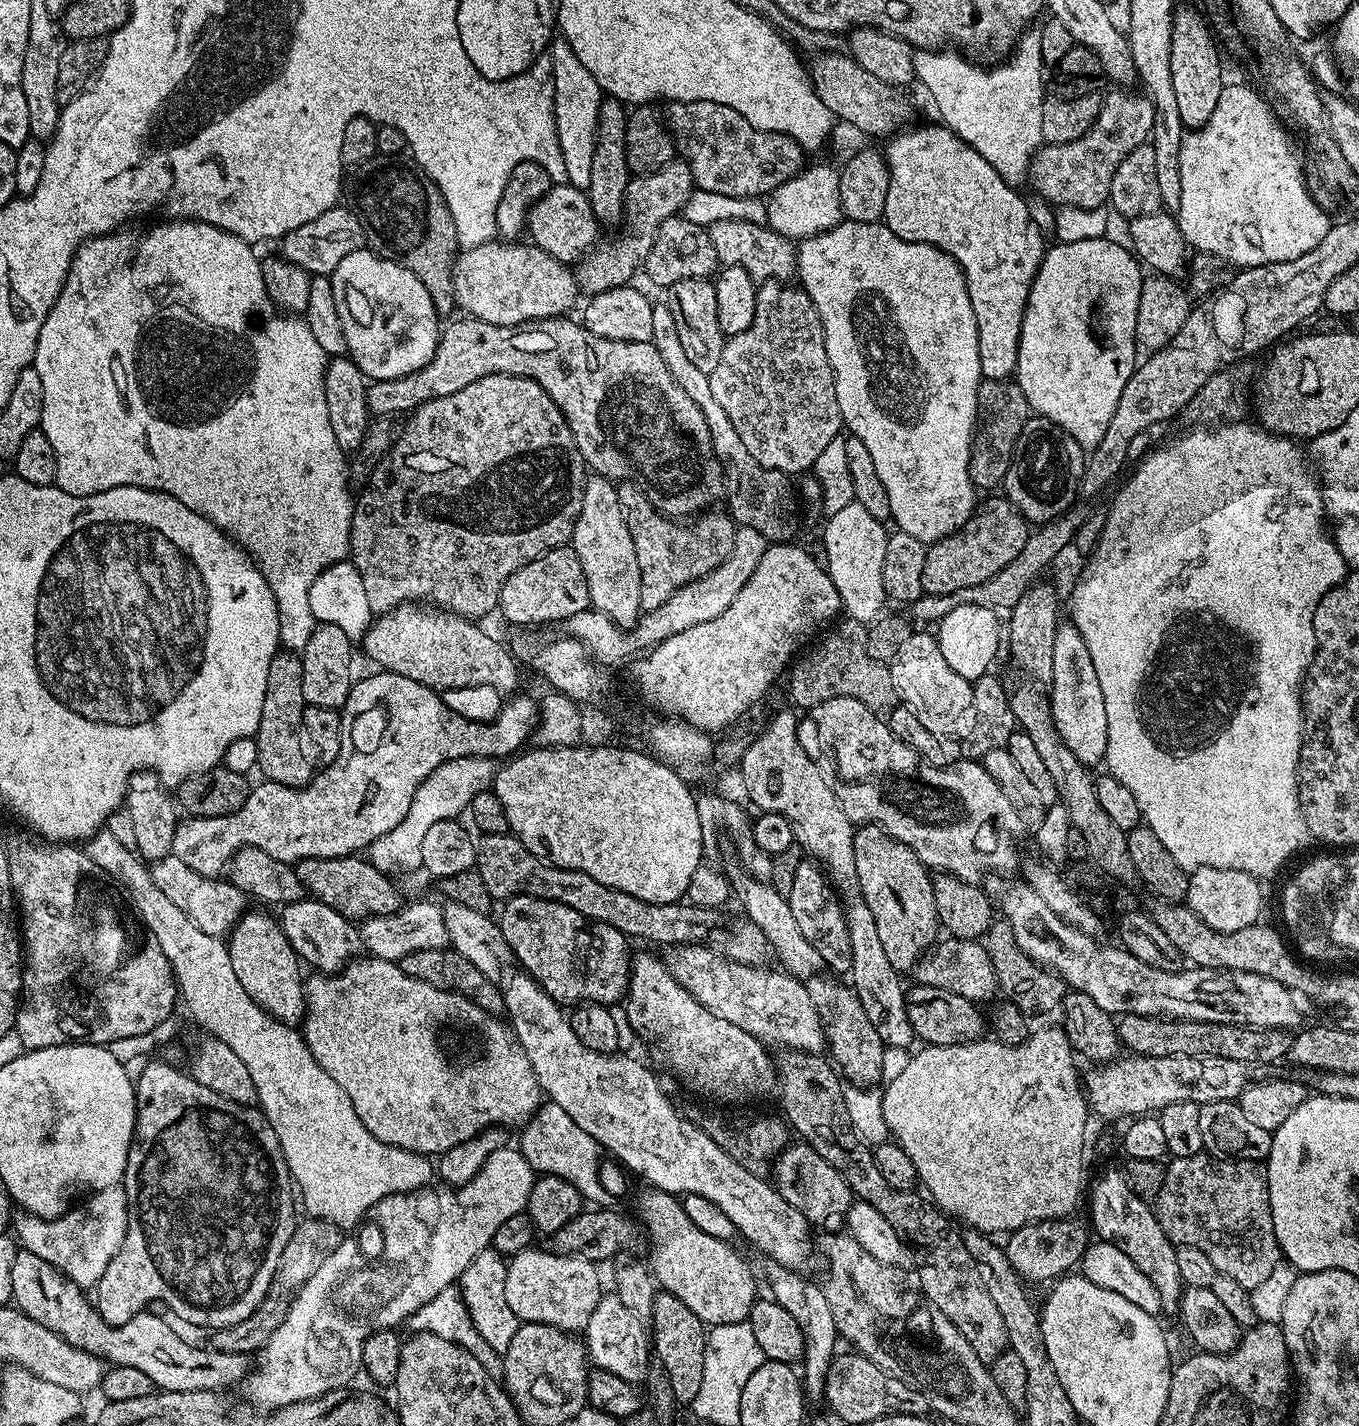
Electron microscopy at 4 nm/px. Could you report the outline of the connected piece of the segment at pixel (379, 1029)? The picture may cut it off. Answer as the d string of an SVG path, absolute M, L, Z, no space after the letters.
M373 955L351 960L345 968L331 974L312 974L304 980L304 1007L306 1009L302 1021L302 1039L308 1046L308 1053L316 1059L318 1066L342 1086L344 1093L350 1098L354 1112L368 1130L384 1144L405 1148L420 1156L439 1157L440 1153L458 1146L458 1142L466 1142L479 1135L483 1128L503 1126L505 1129L520 1130L532 1118L542 1105L542 1089L538 1078L526 1058L524 1047L516 1041L511 1027L499 1015L482 1010L482 1006L466 998L461 992L450 988L440 988L437 984L422 982L418 978L410 978L394 960L377 960Z

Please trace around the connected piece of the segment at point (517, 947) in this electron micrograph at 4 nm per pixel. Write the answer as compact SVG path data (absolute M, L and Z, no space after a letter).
M515 896L503 901L502 908L504 909L498 915L502 938L506 938L508 948L515 961L521 963L519 965L523 971L537 980L553 1000L568 1006L576 1006L581 1002L616 1006L619 1000L621 1003L627 997L628 980L632 976L632 956L628 952L630 940L614 926L585 922L586 919L578 910L571 909L562 902L536 897Z

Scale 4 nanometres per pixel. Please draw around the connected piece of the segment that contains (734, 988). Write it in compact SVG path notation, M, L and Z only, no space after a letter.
M703 943L678 944L667 949L666 963L668 969L678 978L710 1014L718 1014L718 1018L726 1018L726 1022L734 1022L746 1034L763 1040L765 1045L781 1044L781 1049L791 1050L796 1054L820 1054L825 1051L824 1028L820 1023L819 1012L811 1001L807 986L803 979L788 975L783 970L767 972L767 967L740 964L720 955L715 947L703 948Z

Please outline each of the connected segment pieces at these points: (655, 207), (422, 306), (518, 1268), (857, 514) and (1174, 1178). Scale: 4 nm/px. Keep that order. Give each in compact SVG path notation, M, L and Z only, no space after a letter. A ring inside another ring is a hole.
M674 158L662 170L654 170L654 174L645 176L632 176L626 186L626 198L624 199L624 218L622 229L624 236L617 240L608 240L597 243L579 261L574 272L578 281L578 288L585 297L597 296L600 292L608 292L611 288L622 288L633 283L632 275L641 271L644 259L652 252L654 238L666 222L666 218L677 215L693 199L694 185L690 168L686 162ZM693 192L693 193L692 193ZM681 207L681 208L680 208Z
M363 246L342 259L330 279L334 290L334 306L338 306L338 318L342 318L342 334L346 334L347 355L369 381L393 380L414 374L434 358L436 344L442 335L441 317L426 286L422 286L422 282L418 282L410 270L377 256Z
M527 1248L507 1261L506 1302L510 1310L525 1324L545 1324L563 1332L583 1333L602 1295L597 1265L584 1254L559 1256L540 1248Z
M854 502L823 522L822 560L834 582L834 590L838 590L840 595L841 609L853 620L871 622L877 619L882 612L880 607L886 604L882 586L882 557L886 554L890 532L889 529L884 529L885 521L874 518L872 514L862 510L860 504Z
M1207 1154L1169 1159L1154 1211L1162 1230L1173 1244L1196 1246L1206 1254L1206 1258L1210 1258L1210 1262L1214 1262L1219 1275L1234 1278L1238 1286L1249 1290L1259 1286L1282 1263L1278 1238L1274 1234L1274 1218L1270 1214L1268 1173L1257 1161L1217 1160Z

